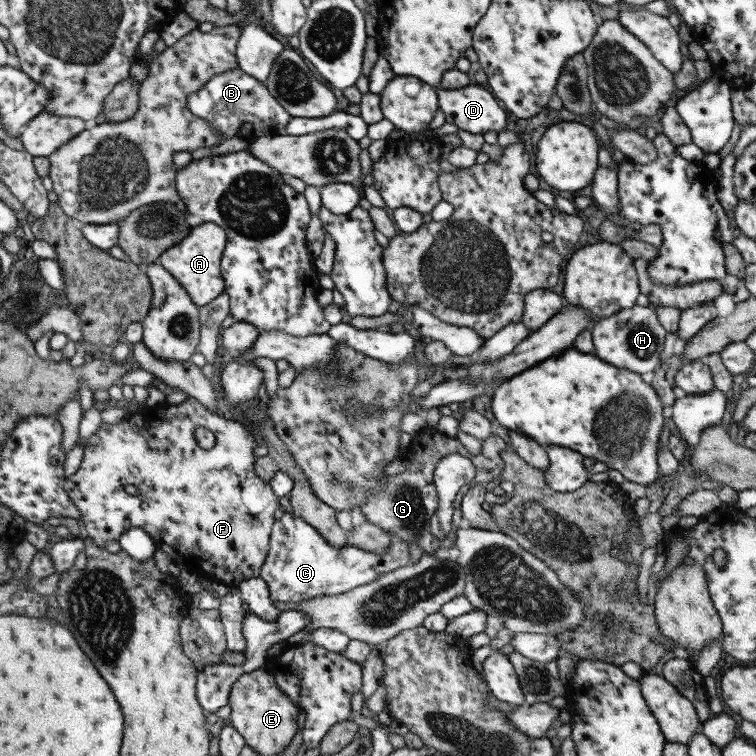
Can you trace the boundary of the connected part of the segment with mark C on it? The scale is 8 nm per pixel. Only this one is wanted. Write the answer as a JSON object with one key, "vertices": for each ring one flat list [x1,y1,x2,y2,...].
{"vertices":[[282,513,271,527,268,552,261,565,259,577,268,587,272,602,299,603,316,598,317,595,341,595,372,582,383,573,411,565,407,546,405,541,394,539,383,554,365,552,349,545,334,548,303,519,291,513]]}

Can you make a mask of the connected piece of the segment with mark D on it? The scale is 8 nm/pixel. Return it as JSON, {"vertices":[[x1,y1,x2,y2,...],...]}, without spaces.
{"vertices":[[477,84,453,90,437,89,437,98,438,109,445,116,445,123,453,124,460,130,481,136,485,132,495,132,499,135,502,131,506,131,507,111,491,93]]}

